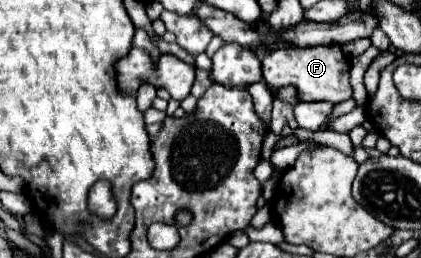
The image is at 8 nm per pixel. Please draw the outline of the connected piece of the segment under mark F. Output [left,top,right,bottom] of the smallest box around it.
[262,44,352,104]

